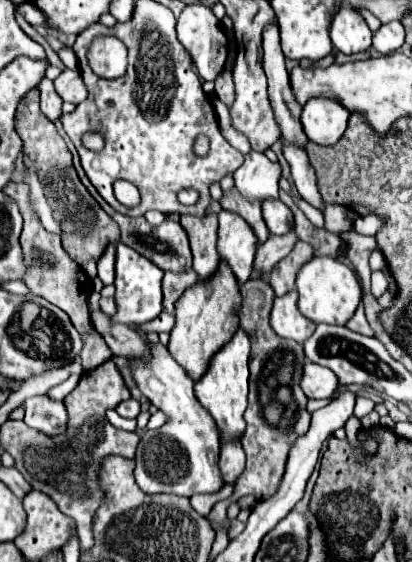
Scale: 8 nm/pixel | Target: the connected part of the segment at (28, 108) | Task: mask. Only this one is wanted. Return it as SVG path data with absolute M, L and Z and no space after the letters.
M34 88L18 104L16 130L18 130L18 134L20 134L22 142L24 142L24 152L40 168L38 178L44 184L46 198L48 198L48 202L50 202L50 206L54 210L56 220L64 228L64 238L62 238L64 250L78 264L82 264L82 262L86 262L90 258L98 260L100 254L104 252L104 248L110 242L118 242L118 238L120 238L118 224L100 208L100 204L90 196L90 192L80 182L76 170L72 166L72 154L66 148L66 142L56 132L56 126L40 112L40 104L38 102L40 102L38 90Z

